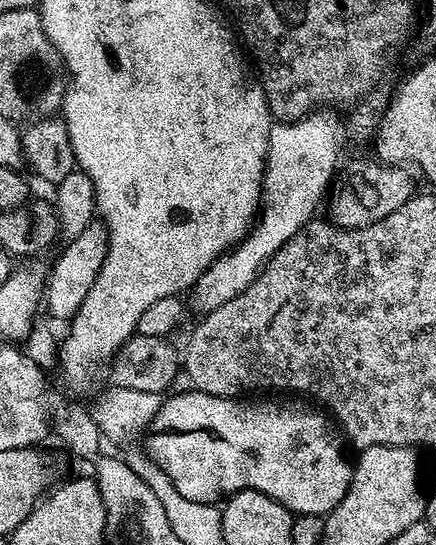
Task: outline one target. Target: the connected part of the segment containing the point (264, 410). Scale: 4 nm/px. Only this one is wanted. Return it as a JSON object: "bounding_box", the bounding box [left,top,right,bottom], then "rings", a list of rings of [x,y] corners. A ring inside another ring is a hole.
{"bounding_box":[146,388,353,516],"rings":[[[191,388],[185,390],[185,394],[176,394],[173,398],[165,397],[161,401],[160,411],[152,417],[150,423],[151,429],[156,429],[157,434],[149,436],[146,452],[152,457],[154,464],[160,466],[162,472],[166,472],[166,476],[170,476],[174,488],[178,488],[178,492],[182,492],[182,496],[186,496],[186,500],[198,500],[199,502],[216,504],[235,494],[238,490],[257,490],[274,500],[278,500],[278,504],[282,504],[287,510],[291,510],[293,515],[318,514],[327,516],[340,503],[342,496],[346,496],[348,486],[352,483],[353,463],[350,461],[350,458],[348,462],[347,456],[344,455],[346,442],[342,437],[341,431],[335,425],[332,425],[333,427],[328,426],[329,419],[319,409],[316,409],[317,411],[307,410],[304,406],[291,406],[288,402],[264,402],[261,406],[251,406],[250,403],[244,402],[248,400],[233,401],[231,398],[210,396],[201,390],[193,390]]]}

